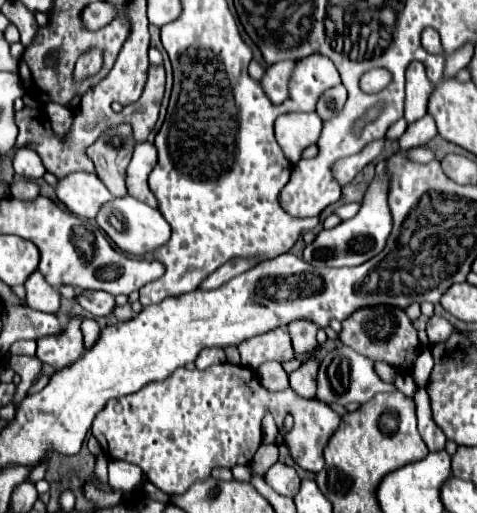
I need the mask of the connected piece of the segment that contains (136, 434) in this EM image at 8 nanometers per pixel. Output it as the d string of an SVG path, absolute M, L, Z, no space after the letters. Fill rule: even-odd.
M219 363L211 365L205 371L199 369L185 369L179 367L169 379L149 383L143 387L143 391L135 395L125 395L121 399L113 399L107 403L107 407L95 417L91 433L99 441L103 453L111 459L135 463L143 469L143 475L163 493L167 495L181 495L191 487L191 483L199 479L207 479L211 475L213 467L235 467L235 465L247 465L251 463L253 455L262 444L262 421L265 413L271 413L277 429L283 433L283 445L289 449L291 459L307 471L321 471L323 461L323 449L327 445L327 439L335 433L335 429L341 423L341 417L321 403L319 399L303 399L295 395L295 391L265 391L265 387L259 383L259 375L243 365L231 365L231 363ZM291 413L295 417L295 423L289 431L283 431L283 417Z

